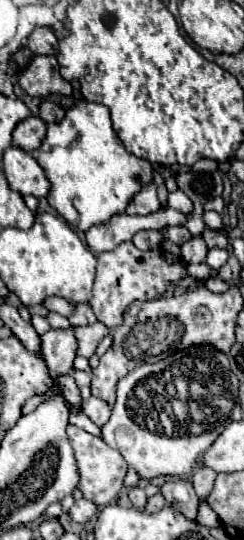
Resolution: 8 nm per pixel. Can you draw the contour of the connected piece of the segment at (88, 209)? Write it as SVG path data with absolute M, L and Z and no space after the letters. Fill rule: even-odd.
M89 101L75 103L75 107L67 111L61 123L47 125L47 137L43 139L41 147L33 151L33 157L47 173L47 179L51 181L51 191L47 195L49 205L69 225L77 227L79 231L87 231L97 223L107 223L109 217L115 213L125 213L125 207L129 205L133 195L141 189L141 185L151 181L151 163L129 153L111 127L109 109L105 105L97 105Z

